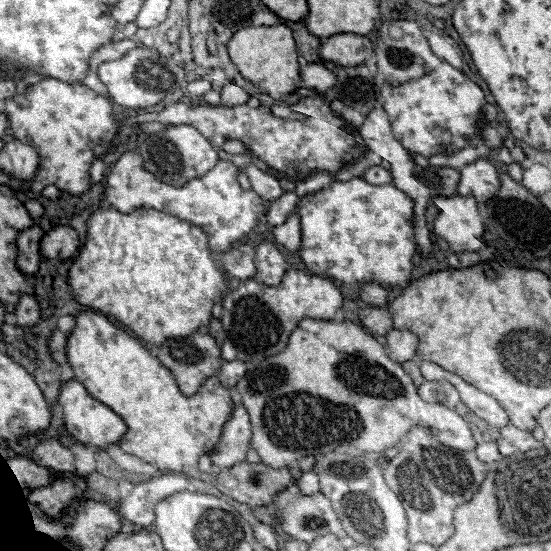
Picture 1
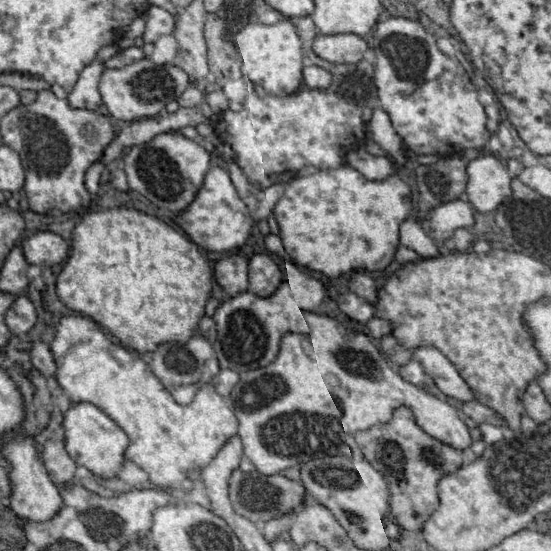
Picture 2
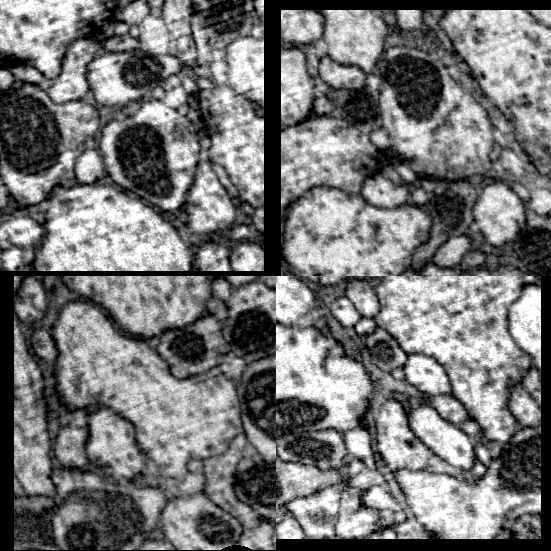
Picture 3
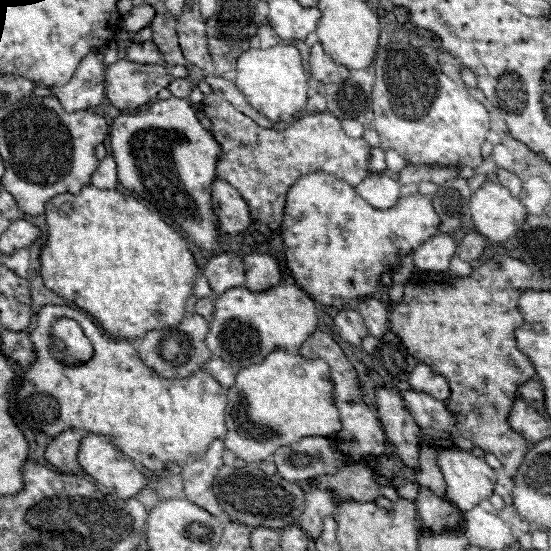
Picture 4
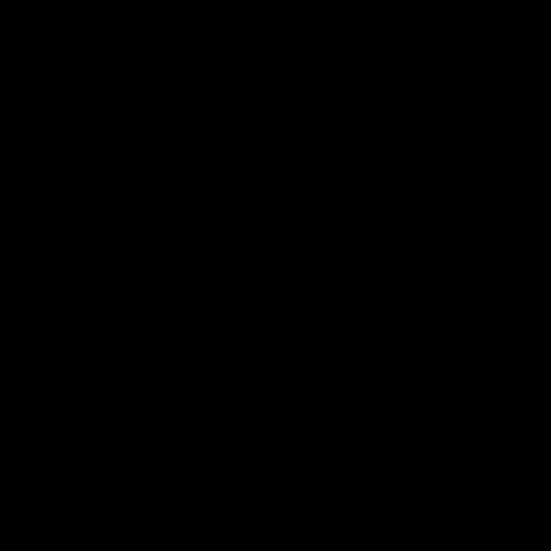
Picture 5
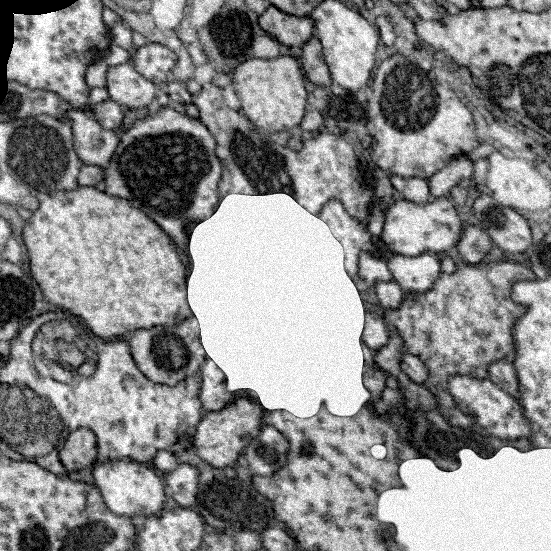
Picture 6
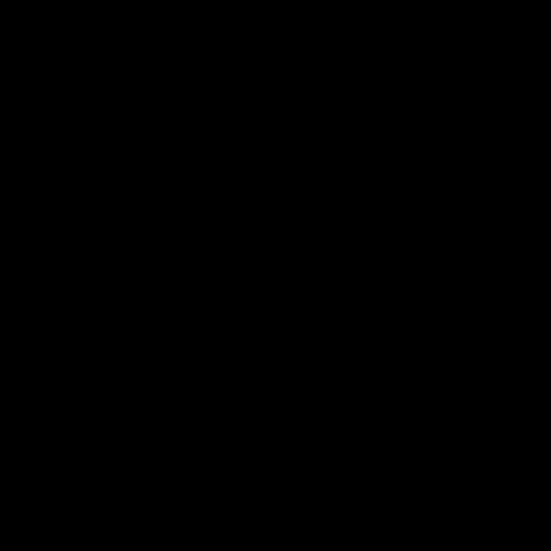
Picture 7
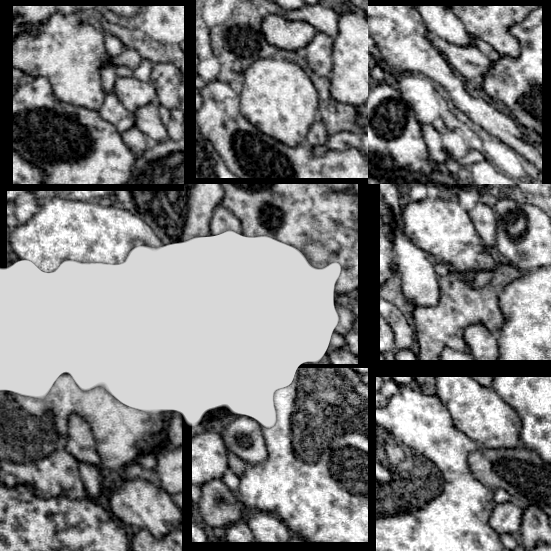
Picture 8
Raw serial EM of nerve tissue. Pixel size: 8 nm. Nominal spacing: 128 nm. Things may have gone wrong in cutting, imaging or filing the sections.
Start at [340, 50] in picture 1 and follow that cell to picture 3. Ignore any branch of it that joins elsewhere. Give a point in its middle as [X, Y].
[336, 76]

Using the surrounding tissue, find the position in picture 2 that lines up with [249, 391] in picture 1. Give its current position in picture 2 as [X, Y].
[244, 398]

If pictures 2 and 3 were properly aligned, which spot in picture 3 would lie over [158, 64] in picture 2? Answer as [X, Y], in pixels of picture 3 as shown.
[142, 47]

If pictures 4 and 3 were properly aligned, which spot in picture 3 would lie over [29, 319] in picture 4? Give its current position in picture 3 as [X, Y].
[43, 317]

